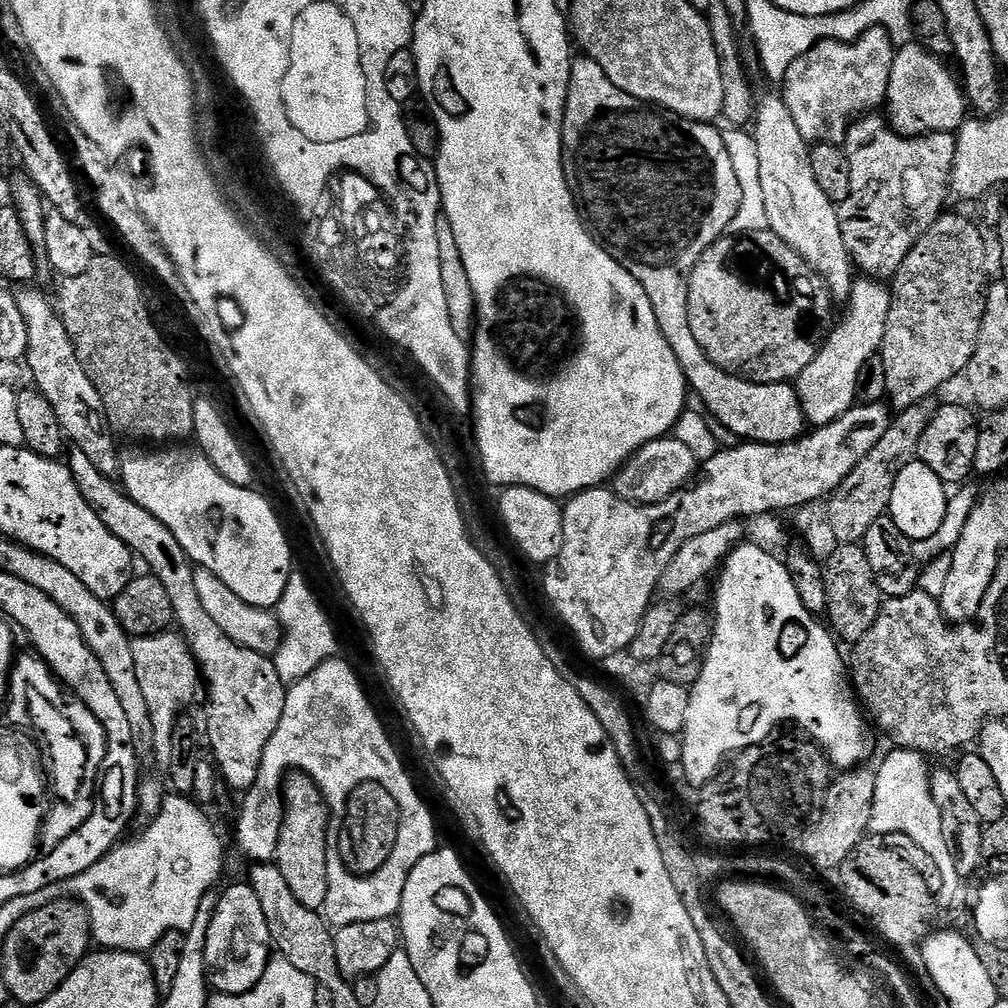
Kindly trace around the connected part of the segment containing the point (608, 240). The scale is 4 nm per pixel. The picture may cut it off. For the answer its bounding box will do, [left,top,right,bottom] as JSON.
[562,58,806,444]

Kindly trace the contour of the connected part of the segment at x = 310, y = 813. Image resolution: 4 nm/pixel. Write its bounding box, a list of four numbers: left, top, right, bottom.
[274,770,328,909]

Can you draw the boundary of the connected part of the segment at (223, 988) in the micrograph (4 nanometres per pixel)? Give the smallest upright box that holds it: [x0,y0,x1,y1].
[204,883,270,996]

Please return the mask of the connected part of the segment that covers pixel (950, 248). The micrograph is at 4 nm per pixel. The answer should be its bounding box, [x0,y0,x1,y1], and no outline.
[878,214,990,410]

